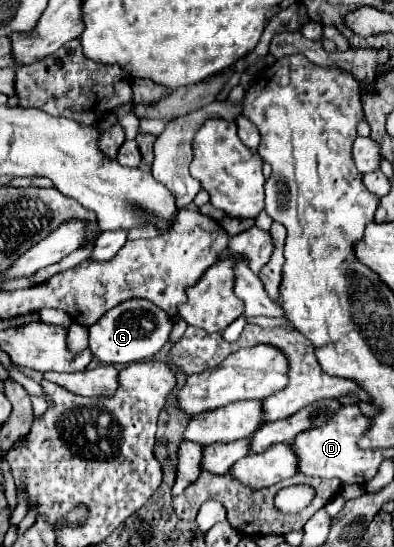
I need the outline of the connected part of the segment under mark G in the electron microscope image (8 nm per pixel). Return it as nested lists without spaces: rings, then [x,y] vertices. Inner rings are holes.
[[[129,299],[109,309],[89,327],[89,349],[105,365],[129,365],[151,359],[169,339],[173,317],[145,299]]]

